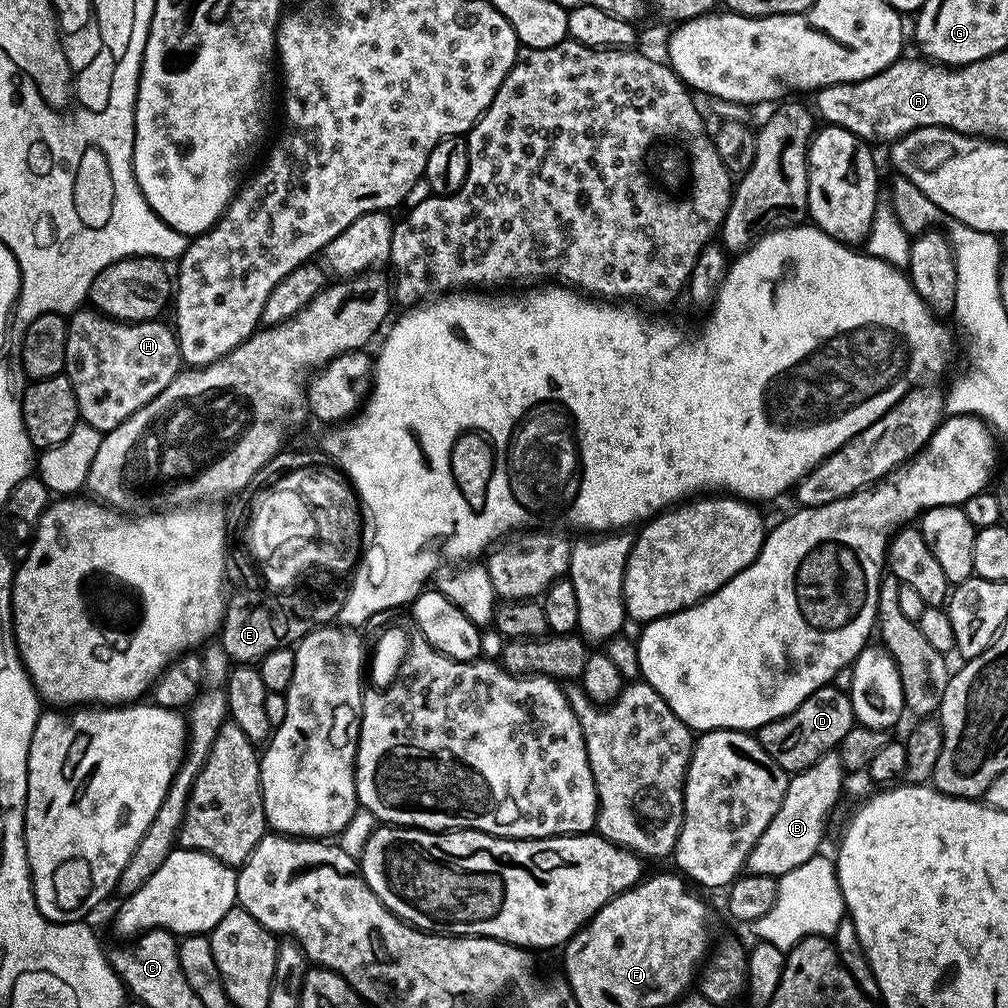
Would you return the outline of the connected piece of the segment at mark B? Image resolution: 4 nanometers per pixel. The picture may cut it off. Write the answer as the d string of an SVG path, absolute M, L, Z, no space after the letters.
M836 750L827 752L806 770L795 773L786 786L778 814L770 818L770 826L762 830L762 838L758 838L758 842L754 842L754 850L750 850L747 871L779 878L782 874L790 874L790 870L797 866L802 866L802 862L810 862L810 858L821 851L824 827L828 824L832 807L840 800L844 779L844 764Z

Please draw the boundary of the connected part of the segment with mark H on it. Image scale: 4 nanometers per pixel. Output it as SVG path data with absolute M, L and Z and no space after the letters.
M88 306L71 313L63 375L74 386L81 421L100 433L109 432L170 386L182 361L176 333L162 321L157 318L129 324Z

